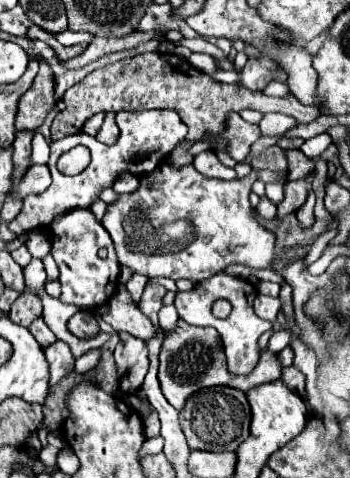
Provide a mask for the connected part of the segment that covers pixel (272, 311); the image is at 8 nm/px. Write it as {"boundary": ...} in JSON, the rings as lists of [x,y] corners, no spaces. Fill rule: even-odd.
{"boundary":[[[258,295],[256,301],[254,301],[254,309],[256,309],[258,317],[274,323],[276,317],[278,317],[278,311],[280,311],[280,299],[266,297],[266,295]]]}

